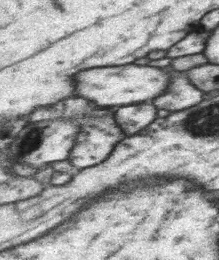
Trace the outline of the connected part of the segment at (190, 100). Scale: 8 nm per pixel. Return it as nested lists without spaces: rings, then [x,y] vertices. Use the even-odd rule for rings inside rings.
[[[173,69],[173,85],[169,85],[169,93],[163,93],[153,101],[161,109],[169,111],[181,111],[187,107],[193,107],[203,101],[203,91],[197,89],[181,71]]]

